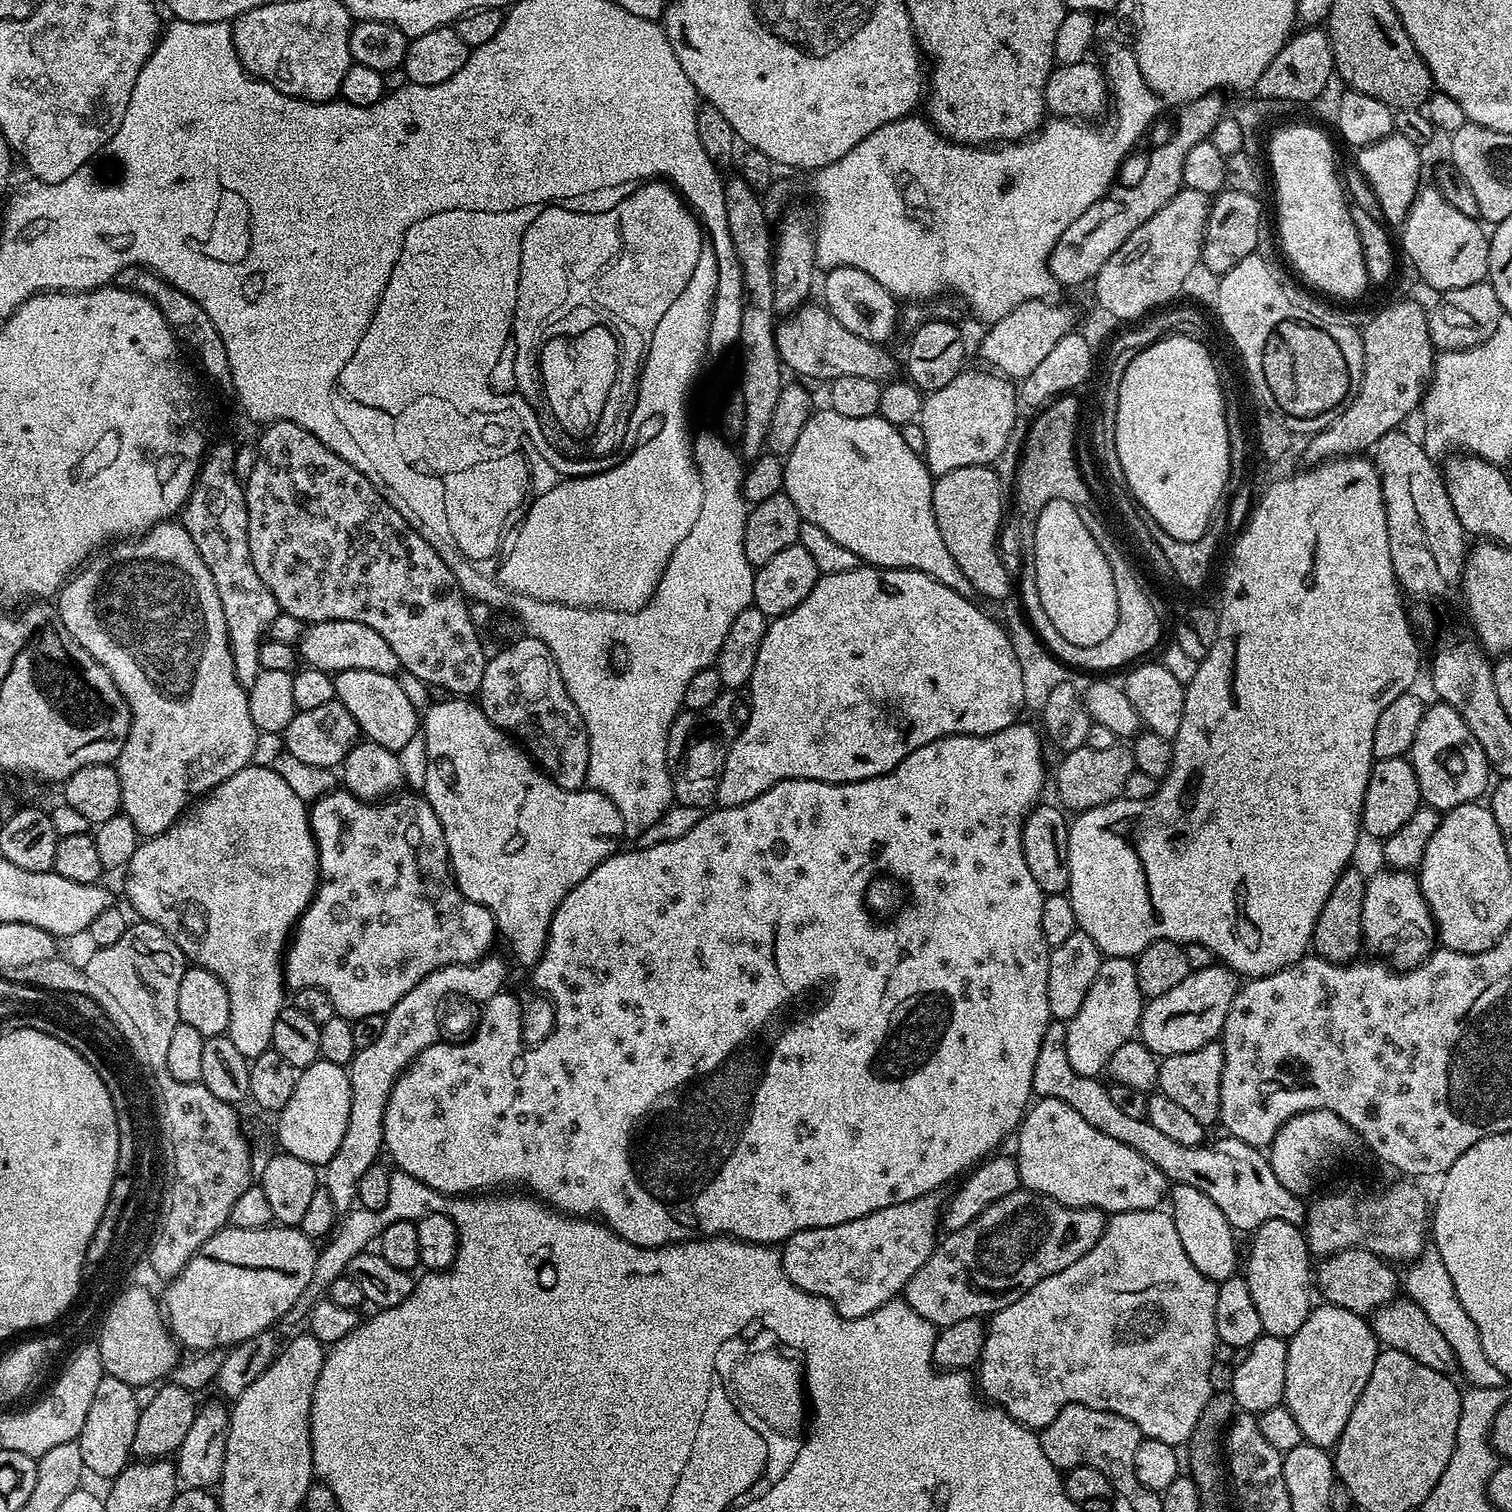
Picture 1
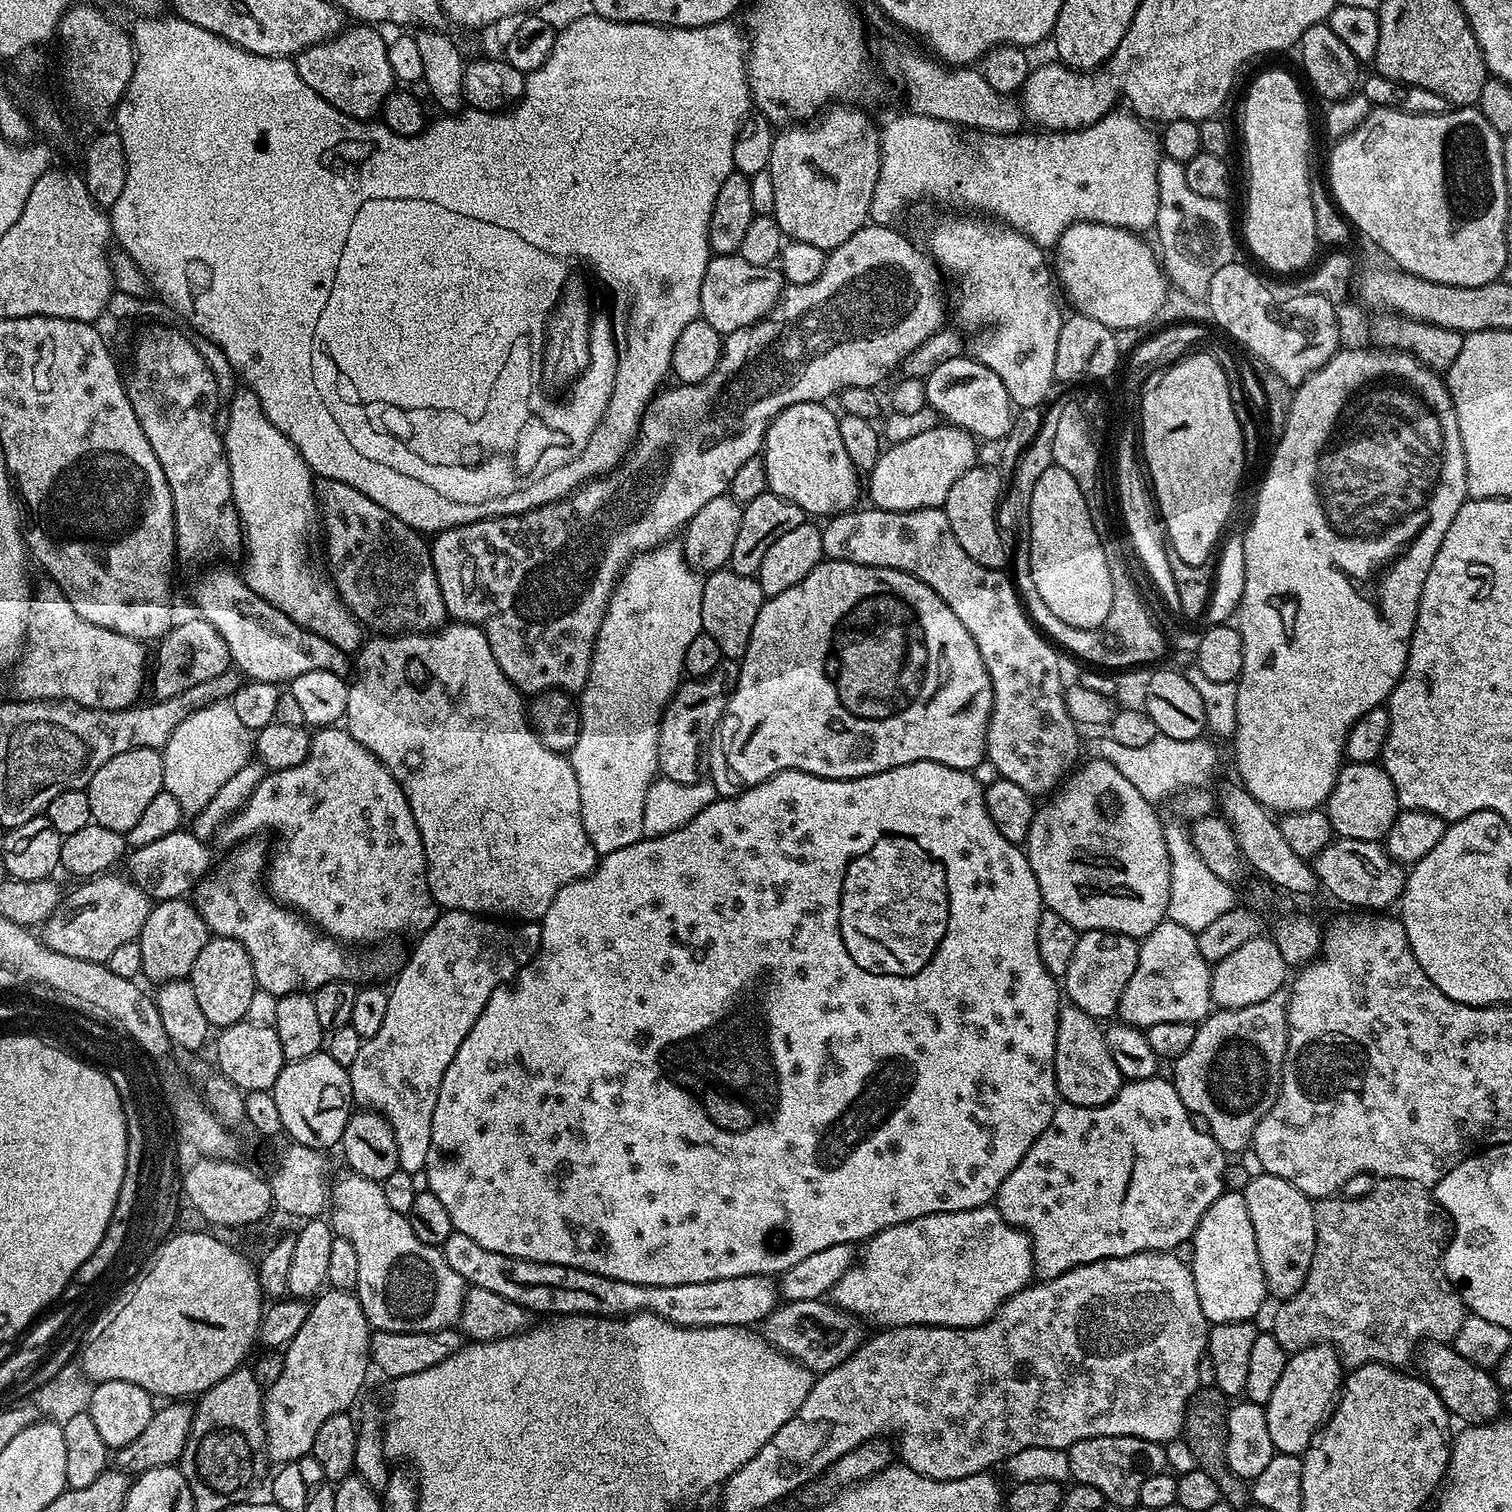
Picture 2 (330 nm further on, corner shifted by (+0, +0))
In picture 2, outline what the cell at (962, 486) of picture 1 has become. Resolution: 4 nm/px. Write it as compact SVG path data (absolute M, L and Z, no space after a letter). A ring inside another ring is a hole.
M977 466L966 470L954 486L950 486L950 494L946 494L946 502L942 506L946 518L950 522L950 530L954 530L954 538L958 538L958 546L978 562L978 566L986 566L1004 570L1010 564L1010 548L1002 537L1002 529L996 521L996 509L1002 495L1002 477L995 467Z

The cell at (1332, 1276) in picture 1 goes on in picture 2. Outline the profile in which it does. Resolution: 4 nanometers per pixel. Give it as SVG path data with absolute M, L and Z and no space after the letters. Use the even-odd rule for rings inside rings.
M1443 1340L1423 1341L1418 1348L1418 1360L1419 1356L1421 1368L1419 1371L1423 1379L1427 1380L1429 1386L1440 1395L1442 1402L1455 1419L1457 1416L1458 1419L1464 1420L1460 1422L1473 1425L1497 1419L1501 1415L1502 1389L1489 1369L1479 1368L1474 1362L1462 1358L1462 1354L1458 1354L1451 1343Z

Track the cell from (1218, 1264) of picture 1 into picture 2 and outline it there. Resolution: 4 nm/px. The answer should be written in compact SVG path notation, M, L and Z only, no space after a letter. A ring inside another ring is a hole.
M1221 1192L1210 1210L1202 1214L1202 1222L1198 1222L1190 1241L1191 1248L1194 1286L1198 1290L1198 1302L1202 1302L1202 1314L1209 1325L1255 1321L1270 1293L1262 1274L1258 1242L1254 1242L1254 1226L1250 1223L1250 1210L1246 1210L1243 1192Z

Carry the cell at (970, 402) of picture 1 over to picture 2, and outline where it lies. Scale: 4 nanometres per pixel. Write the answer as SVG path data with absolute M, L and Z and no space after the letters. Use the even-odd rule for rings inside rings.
M939 426L927 430L926 433L915 435L906 442L889 443L881 451L874 470L867 473L866 496L868 492L869 498L872 499L869 501L875 507L887 512L909 512L919 508L941 507L946 502L946 494L950 494L950 486L954 486L954 482L958 482L958 478L962 478L966 470L977 467L976 447L978 447L978 441L975 436L971 436L966 430L951 426Z

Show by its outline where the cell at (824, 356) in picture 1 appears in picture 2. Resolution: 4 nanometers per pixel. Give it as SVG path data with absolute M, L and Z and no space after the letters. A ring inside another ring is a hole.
M739 254L713 255L706 266L706 278L702 278L701 317L722 334L757 324L780 299L785 287L786 281L775 267L750 265Z

